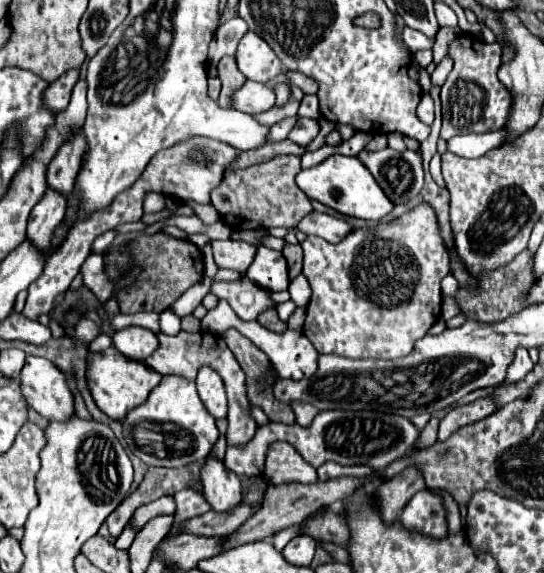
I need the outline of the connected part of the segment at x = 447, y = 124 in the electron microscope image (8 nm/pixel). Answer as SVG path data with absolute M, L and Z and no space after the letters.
M465 34L449 42L447 56L453 60L453 70L449 72L445 84L441 86L441 102L443 102L441 138L449 140L451 136L457 134L491 132L505 128L513 108L513 94L497 78L501 54L503 54L501 44L497 42L485 44L483 40L481 42L471 40Z

